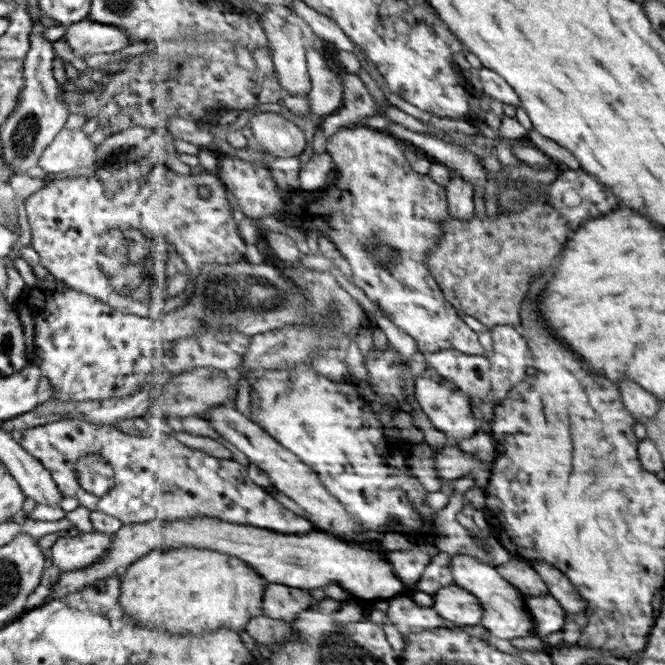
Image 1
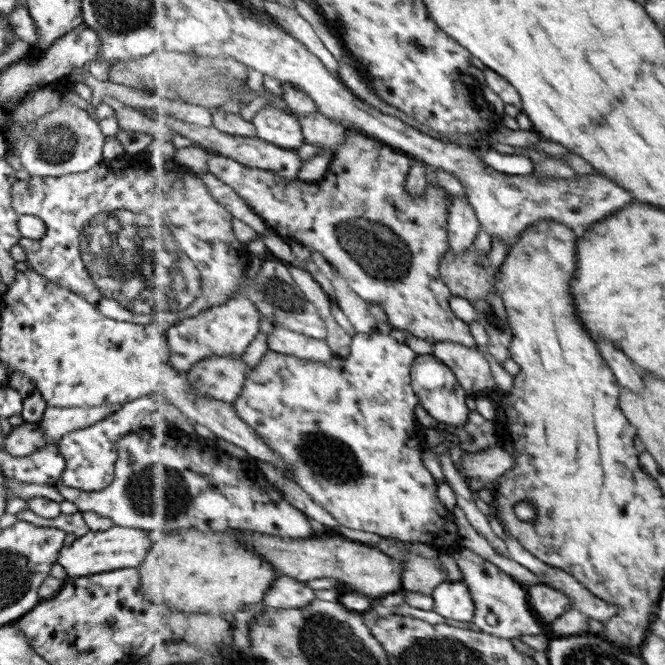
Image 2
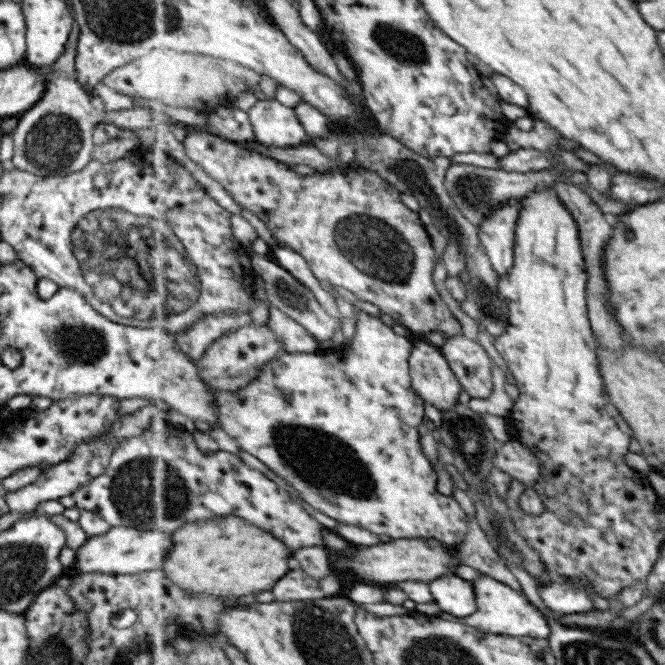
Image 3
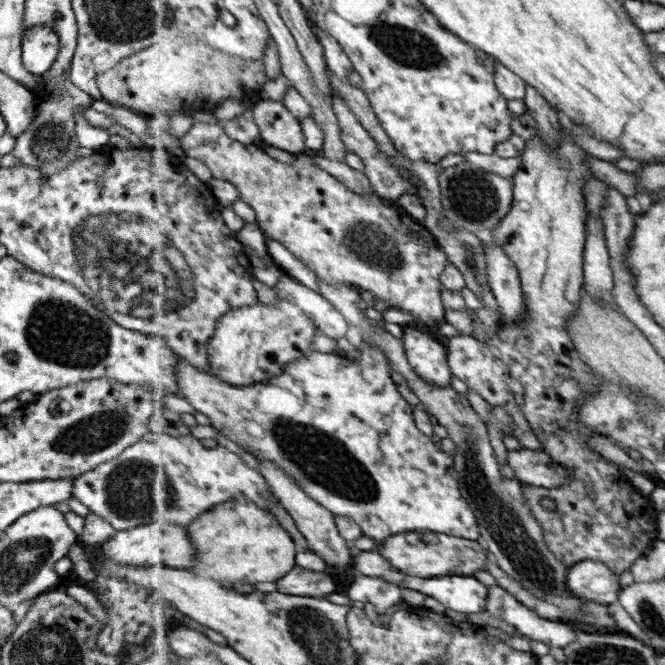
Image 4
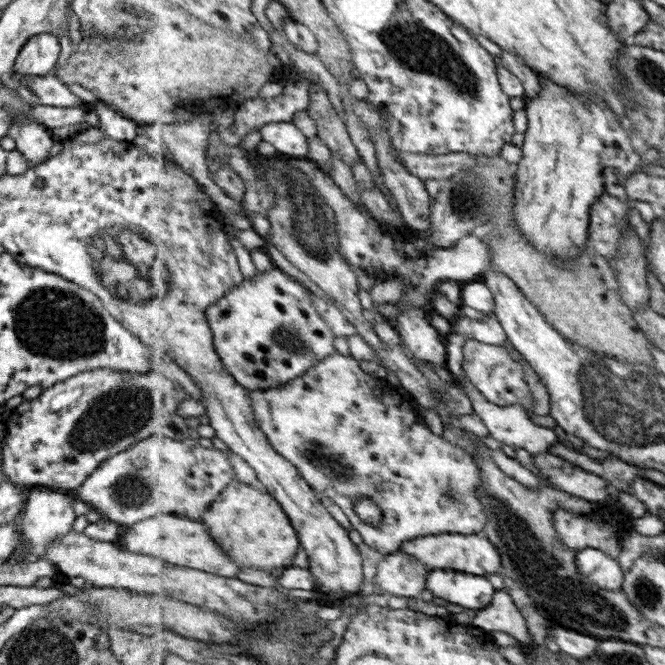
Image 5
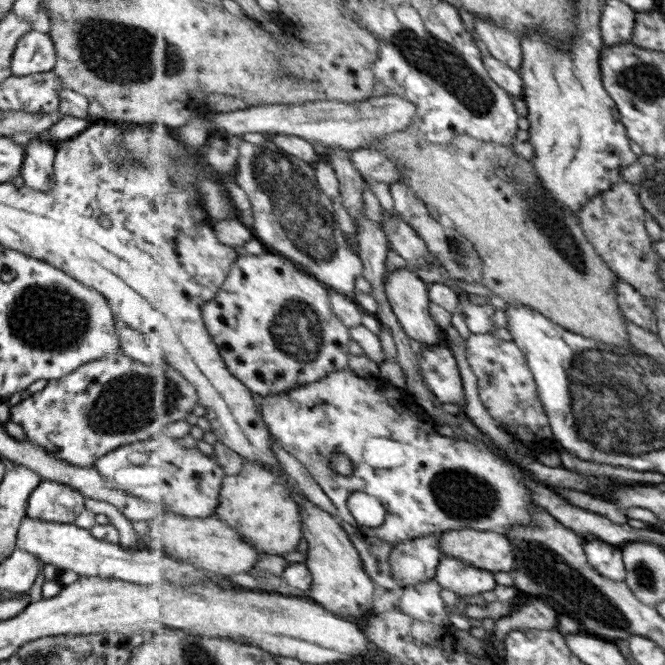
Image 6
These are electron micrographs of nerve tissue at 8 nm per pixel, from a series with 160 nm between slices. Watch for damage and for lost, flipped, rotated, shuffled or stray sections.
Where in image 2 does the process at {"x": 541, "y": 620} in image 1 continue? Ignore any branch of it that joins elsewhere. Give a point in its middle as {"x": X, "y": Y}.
{"x": 551, "y": 604}

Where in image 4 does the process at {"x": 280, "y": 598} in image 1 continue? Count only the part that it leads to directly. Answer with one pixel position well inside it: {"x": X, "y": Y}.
{"x": 300, "y": 582}

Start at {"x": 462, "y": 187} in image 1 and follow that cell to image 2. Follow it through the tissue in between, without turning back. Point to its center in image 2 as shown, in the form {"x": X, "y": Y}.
{"x": 465, "y": 227}

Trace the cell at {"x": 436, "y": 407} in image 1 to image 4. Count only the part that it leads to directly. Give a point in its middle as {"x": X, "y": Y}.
{"x": 429, "y": 358}

